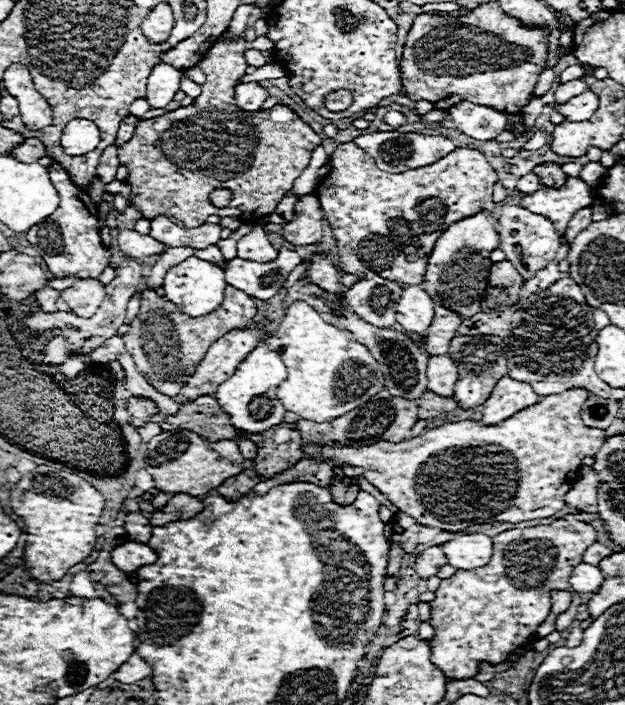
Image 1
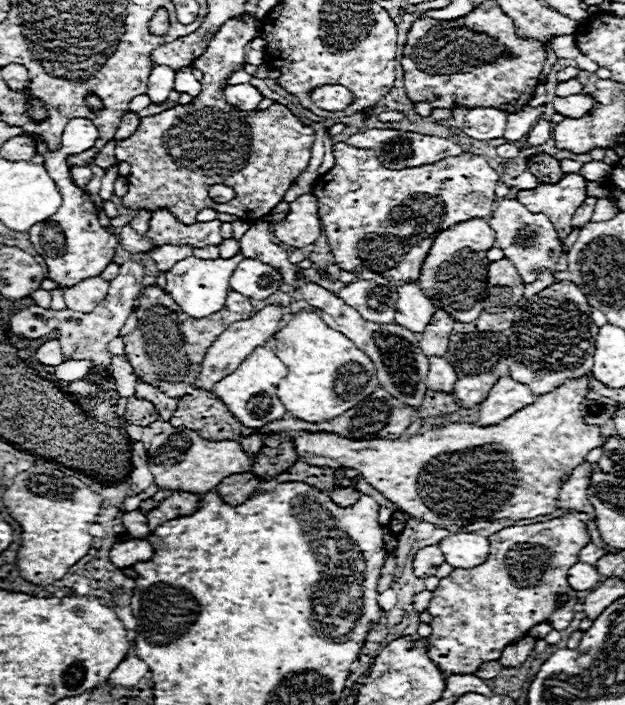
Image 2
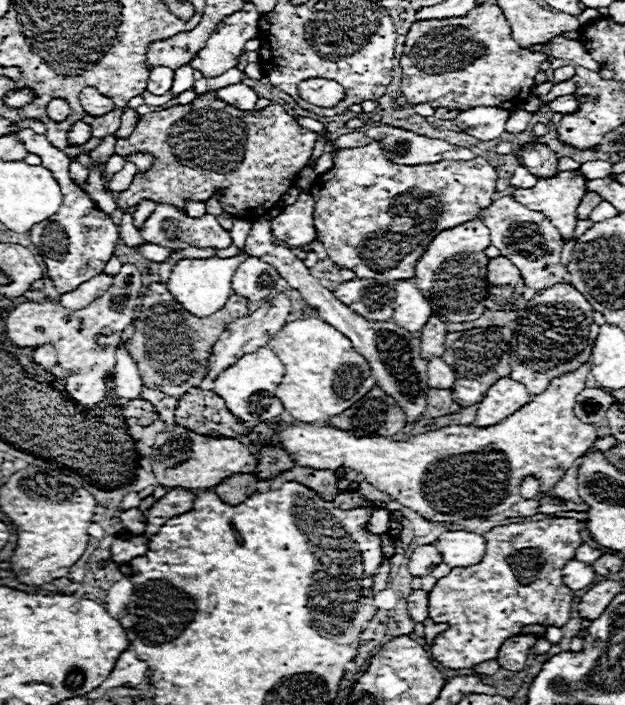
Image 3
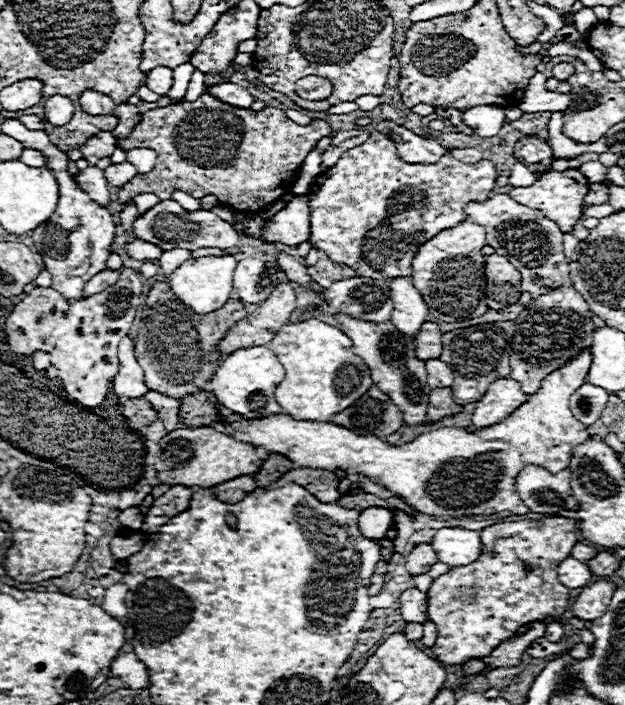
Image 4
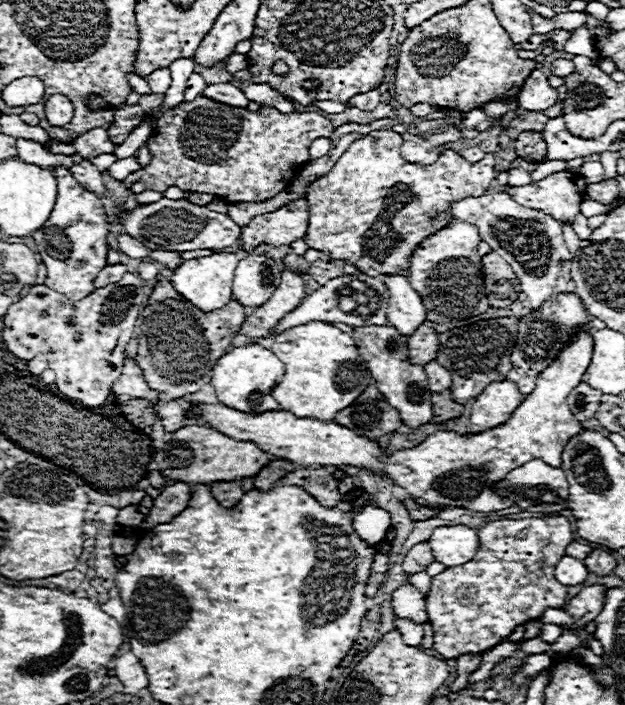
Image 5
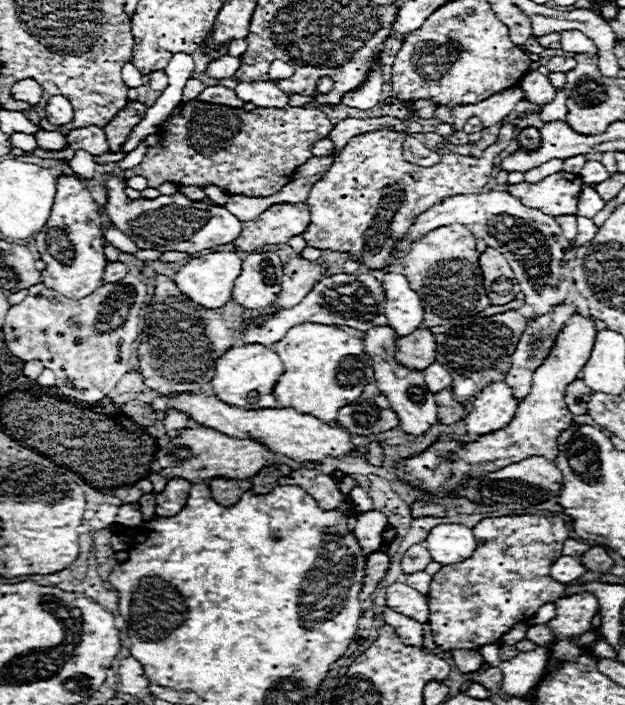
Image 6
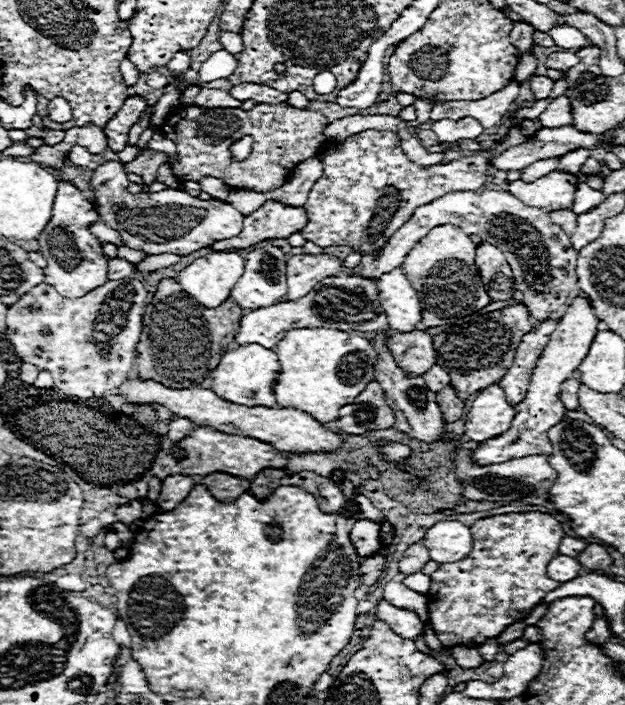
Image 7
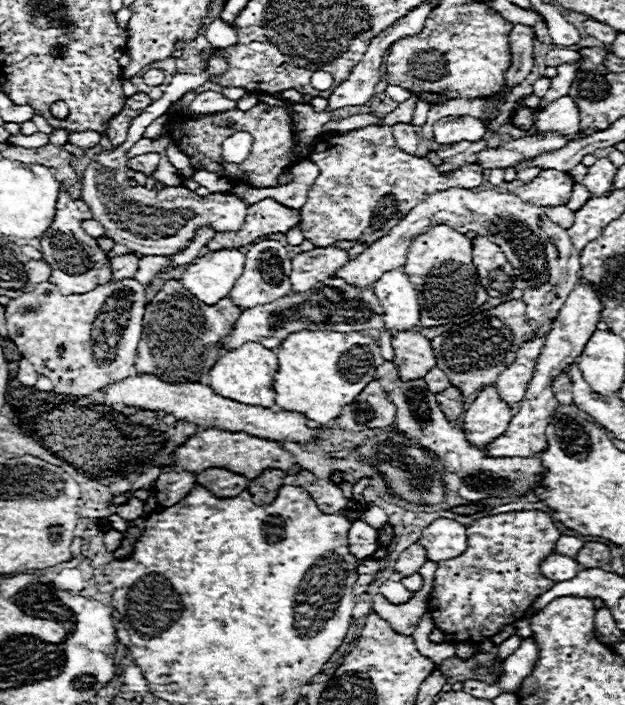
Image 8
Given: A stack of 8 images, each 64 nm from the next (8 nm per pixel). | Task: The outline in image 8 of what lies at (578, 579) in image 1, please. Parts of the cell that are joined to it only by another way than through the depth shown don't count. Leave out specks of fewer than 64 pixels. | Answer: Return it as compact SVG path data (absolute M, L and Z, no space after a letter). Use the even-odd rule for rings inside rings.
M552 552L548 558L542 560L540 572L554 582L562 582L562 580L568 580L568 578L574 578L580 572L580 564L570 556Z

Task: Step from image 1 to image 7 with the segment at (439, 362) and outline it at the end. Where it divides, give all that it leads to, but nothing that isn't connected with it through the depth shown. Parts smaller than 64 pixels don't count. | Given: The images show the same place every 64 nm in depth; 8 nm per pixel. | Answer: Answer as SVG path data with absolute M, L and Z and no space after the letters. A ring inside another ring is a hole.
M434 364L426 374L424 374L424 380L426 380L426 386L432 390L432 392L440 392L442 388L446 388L450 384L450 376L444 372L442 366Z

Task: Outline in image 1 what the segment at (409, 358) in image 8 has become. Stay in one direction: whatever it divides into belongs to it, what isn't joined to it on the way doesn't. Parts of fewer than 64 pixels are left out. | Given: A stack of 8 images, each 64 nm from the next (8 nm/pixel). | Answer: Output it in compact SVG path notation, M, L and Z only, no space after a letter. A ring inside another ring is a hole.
M436 306L434 322L424 334L424 350L428 354L446 354L450 340L456 336L462 318L444 306Z

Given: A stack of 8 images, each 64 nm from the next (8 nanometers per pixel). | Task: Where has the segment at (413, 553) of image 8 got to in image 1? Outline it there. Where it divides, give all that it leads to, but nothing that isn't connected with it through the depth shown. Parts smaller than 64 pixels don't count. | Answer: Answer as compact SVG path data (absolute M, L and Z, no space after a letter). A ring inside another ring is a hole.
M432 546L416 556L414 570L420 578L430 578L430 576L436 576L440 566L444 566L444 564L446 564L446 556L440 550L440 546Z

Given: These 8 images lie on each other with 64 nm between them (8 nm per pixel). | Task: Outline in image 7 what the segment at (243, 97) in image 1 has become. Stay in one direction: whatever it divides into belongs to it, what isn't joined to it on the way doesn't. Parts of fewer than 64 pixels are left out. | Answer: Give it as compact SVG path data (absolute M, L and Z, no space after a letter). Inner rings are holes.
M202 88L200 94L194 98L194 106L200 108L240 108L242 102L234 100L226 90Z

